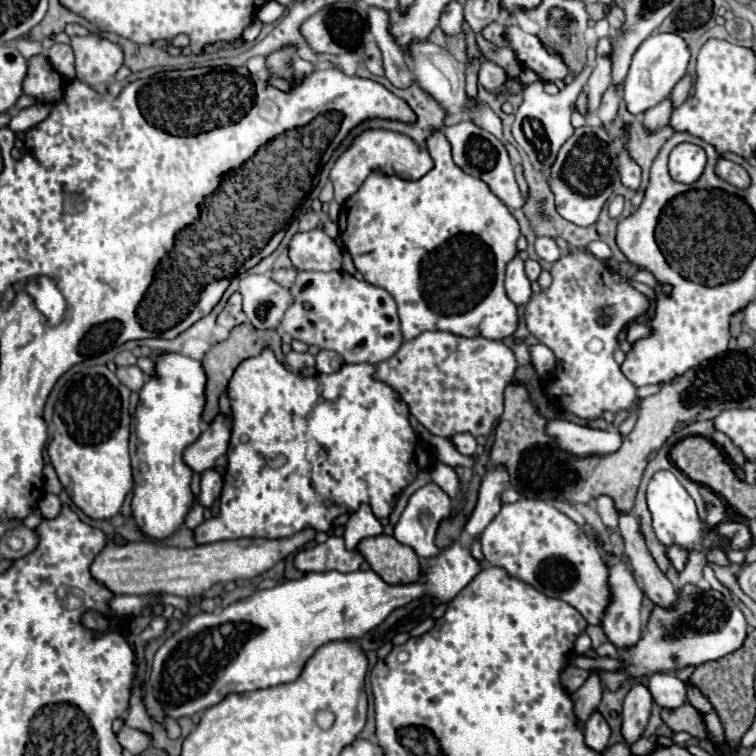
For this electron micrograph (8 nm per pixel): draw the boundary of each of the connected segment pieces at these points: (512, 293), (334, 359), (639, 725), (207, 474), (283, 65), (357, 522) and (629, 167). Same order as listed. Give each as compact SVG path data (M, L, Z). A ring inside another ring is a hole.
M514 256L506 268L506 294L518 306L526 304L532 298L530 280L524 272L524 262L520 260L520 256Z
M320 350L316 356L316 370L330 374L330 372L338 372L342 368L344 360L340 354L332 352L332 350Z
M634 684L630 692L626 694L624 700L624 710L622 710L622 734L628 744L636 742L650 718L650 708L652 708L652 696L644 684Z
M214 468L204 470L204 472L202 472L202 482L200 482L200 486L202 486L202 492L200 492L198 502L200 502L204 508L210 508L212 502L220 496L222 476L220 476Z
M292 46L282 48L282 50L278 50L278 52L274 52L274 54L268 56L266 68L268 68L270 72L274 72L274 74L284 76L286 80L292 80L292 70L290 70L290 66L288 66L288 62L290 62L292 56L296 56L296 52L294 52Z
M360 504L360 508L352 512L346 522L346 530L344 530L346 548L354 550L362 538L378 536L378 534L382 534L380 520L372 514L372 508L368 504Z
M630 158L618 160L618 176L626 188L630 188L630 190L640 188L640 166L634 160L630 160Z

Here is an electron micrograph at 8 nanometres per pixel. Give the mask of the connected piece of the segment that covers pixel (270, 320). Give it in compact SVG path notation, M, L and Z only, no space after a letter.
M246 274L240 280L244 312L254 328L278 328L292 296L266 274Z

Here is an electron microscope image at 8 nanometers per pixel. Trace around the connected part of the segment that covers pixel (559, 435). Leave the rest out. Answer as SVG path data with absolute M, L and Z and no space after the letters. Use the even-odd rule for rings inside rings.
M552 418L546 422L546 434L558 442L558 448L576 456L606 456L620 448L622 438L618 430L594 430L588 426L578 426L574 422L566 422L560 418Z

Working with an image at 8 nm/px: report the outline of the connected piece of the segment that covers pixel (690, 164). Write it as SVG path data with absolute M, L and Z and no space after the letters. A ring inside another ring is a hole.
M682 142L670 152L668 170L676 182L692 184L700 178L704 164L706 164L706 152L696 144Z

